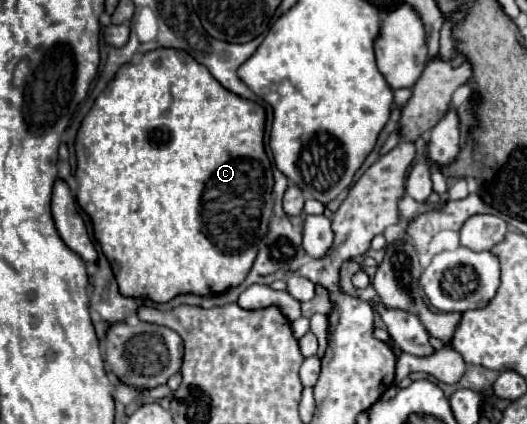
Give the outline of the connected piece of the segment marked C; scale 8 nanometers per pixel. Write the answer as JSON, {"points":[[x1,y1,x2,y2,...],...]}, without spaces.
{"points":[[157,48,143,54,139,64,123,64,113,78,113,82,101,92,101,96,91,106,89,114,83,118,75,152,77,152,77,172,79,182,77,202,87,212,93,222,93,234,101,244,105,258,111,264,113,276,117,280,119,292,125,298,147,298,157,304,165,304,179,294,221,294,239,286,249,274,261,238,267,234,271,218,271,190,273,190,273,172,269,158,263,148,263,130,265,130,265,110,249,100,239,98,237,94,225,90,201,64,197,64,187,52,173,48]]}

